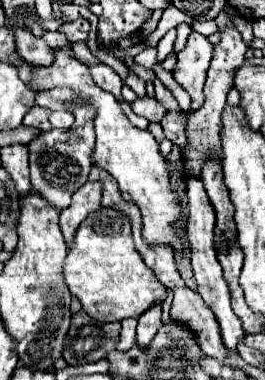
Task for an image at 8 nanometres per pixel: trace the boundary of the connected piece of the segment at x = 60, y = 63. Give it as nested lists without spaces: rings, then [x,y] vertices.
[[[57,50],[57,60],[53,66],[33,66],[33,86],[37,86],[39,92],[49,90],[51,84],[67,84],[75,94],[79,94],[81,102],[77,104],[89,104],[97,110],[95,116],[95,134],[97,134],[97,146],[91,156],[93,164],[107,170],[119,184],[121,192],[127,192],[131,200],[139,206],[143,216],[143,240],[151,246],[171,246],[173,252],[183,252],[183,238],[179,236],[177,228],[181,226],[181,202],[177,198],[177,192],[171,186],[167,164],[163,154],[159,152],[157,140],[147,132],[135,128],[129,118],[123,114],[119,102],[115,96],[103,92],[95,82],[91,80],[89,68],[81,64],[75,58],[69,58],[61,50]]]

